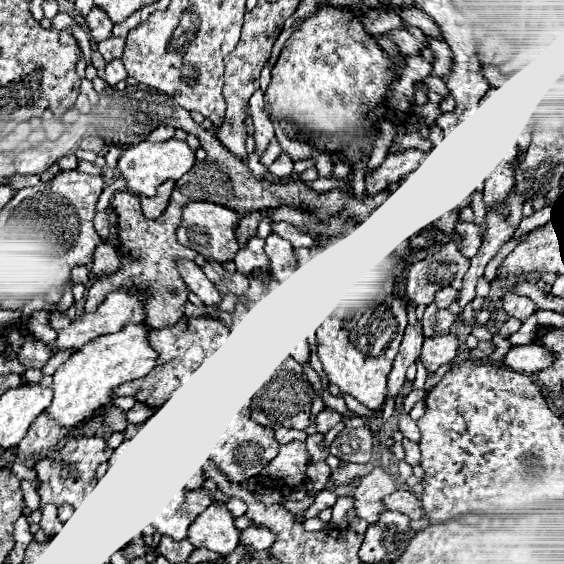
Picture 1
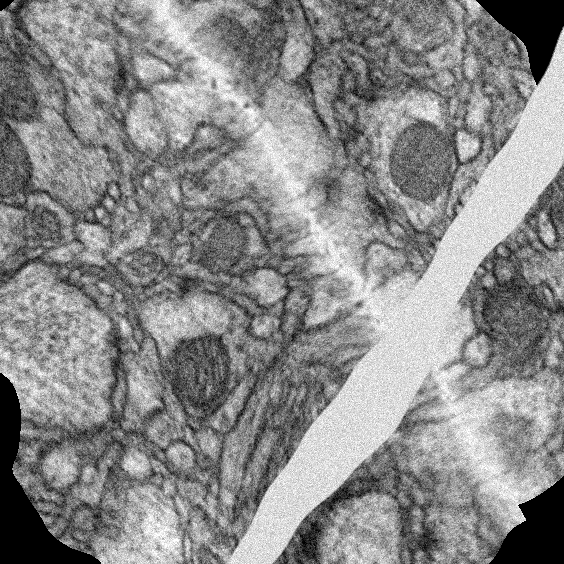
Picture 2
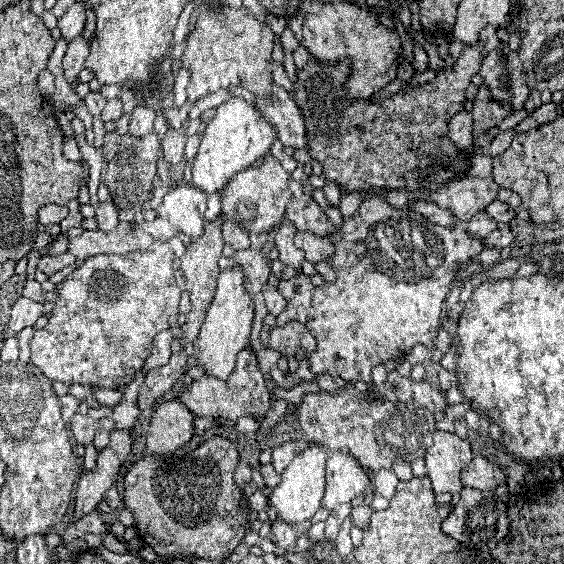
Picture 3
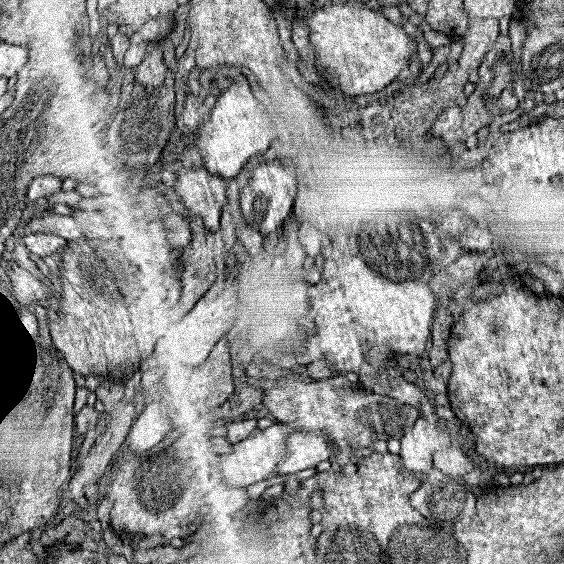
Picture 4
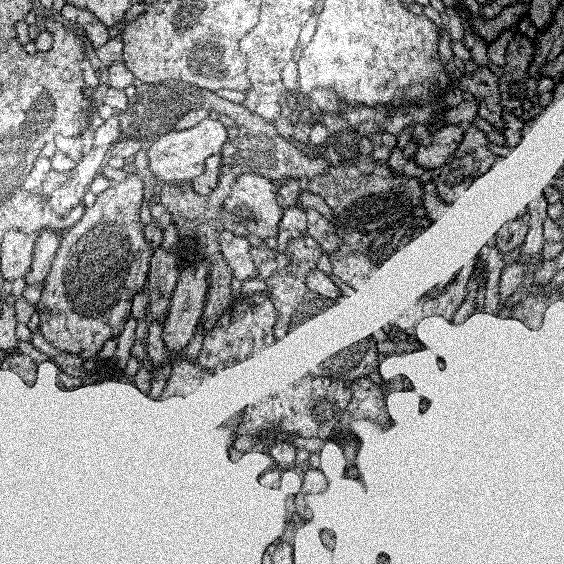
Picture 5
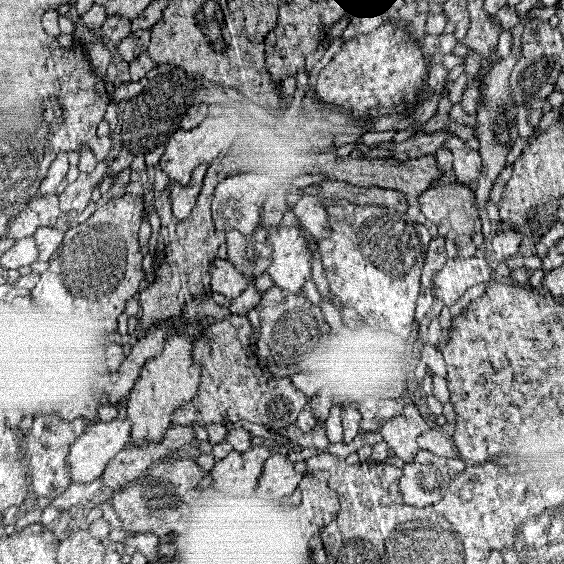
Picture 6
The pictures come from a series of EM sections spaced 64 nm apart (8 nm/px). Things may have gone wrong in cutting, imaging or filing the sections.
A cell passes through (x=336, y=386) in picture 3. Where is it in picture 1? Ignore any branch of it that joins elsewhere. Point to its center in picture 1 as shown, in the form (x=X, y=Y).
(x=329, y=418)

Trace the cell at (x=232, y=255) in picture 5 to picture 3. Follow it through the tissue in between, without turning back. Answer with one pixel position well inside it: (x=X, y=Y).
(x=276, y=303)

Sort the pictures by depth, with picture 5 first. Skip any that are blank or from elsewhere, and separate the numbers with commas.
5, 1, 6, 2, 4, 3

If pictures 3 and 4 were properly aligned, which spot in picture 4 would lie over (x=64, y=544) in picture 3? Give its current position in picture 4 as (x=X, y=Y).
(x=45, y=547)

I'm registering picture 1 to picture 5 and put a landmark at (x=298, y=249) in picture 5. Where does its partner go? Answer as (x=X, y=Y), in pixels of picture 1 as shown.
(x=256, y=273)

